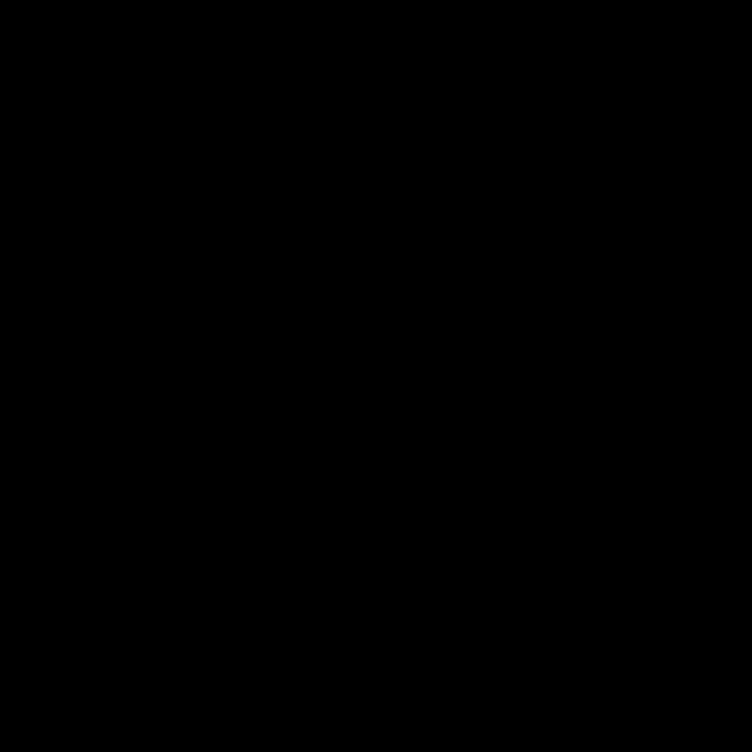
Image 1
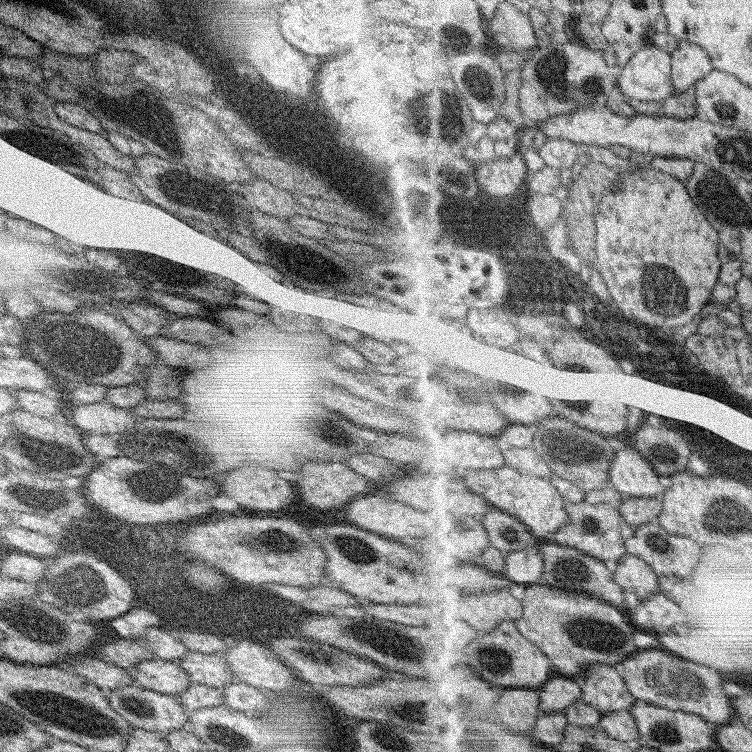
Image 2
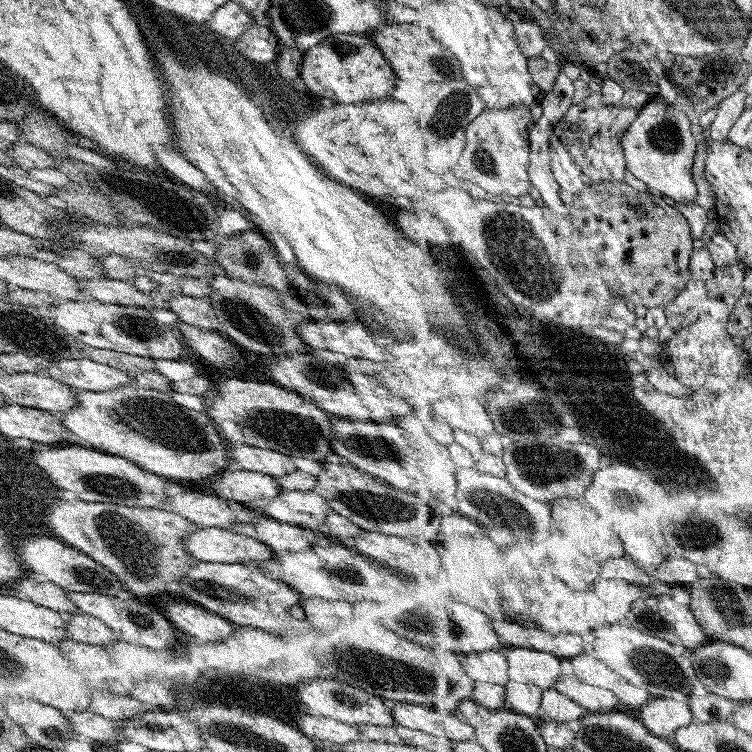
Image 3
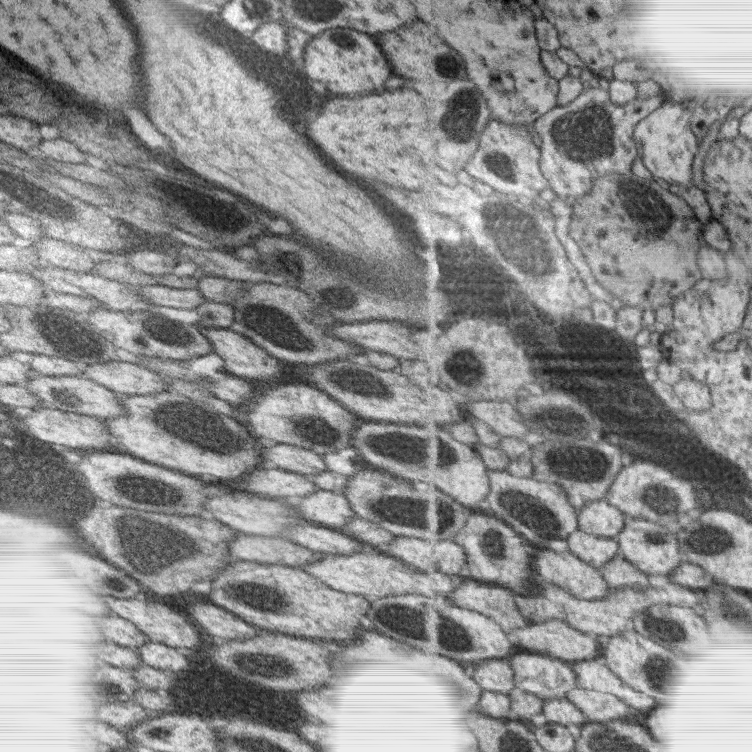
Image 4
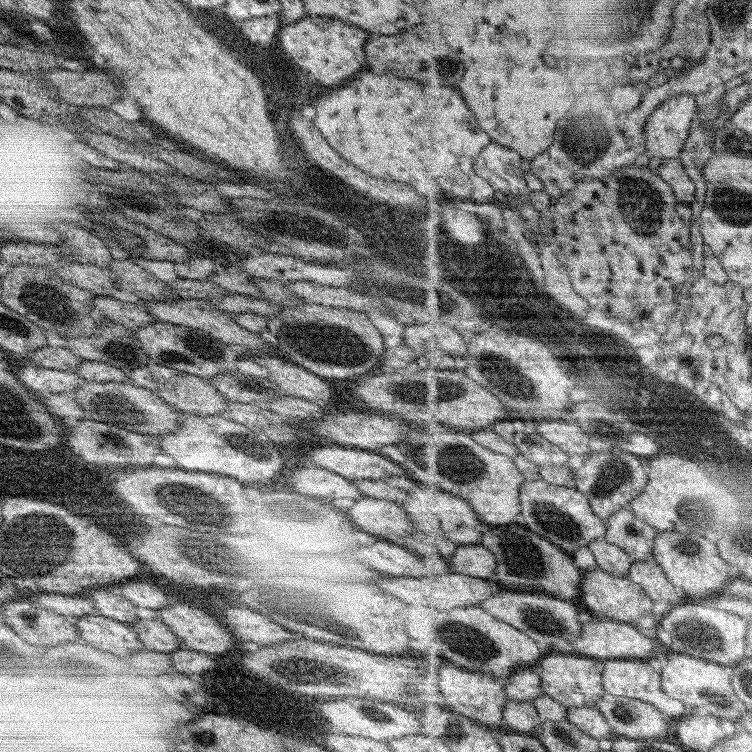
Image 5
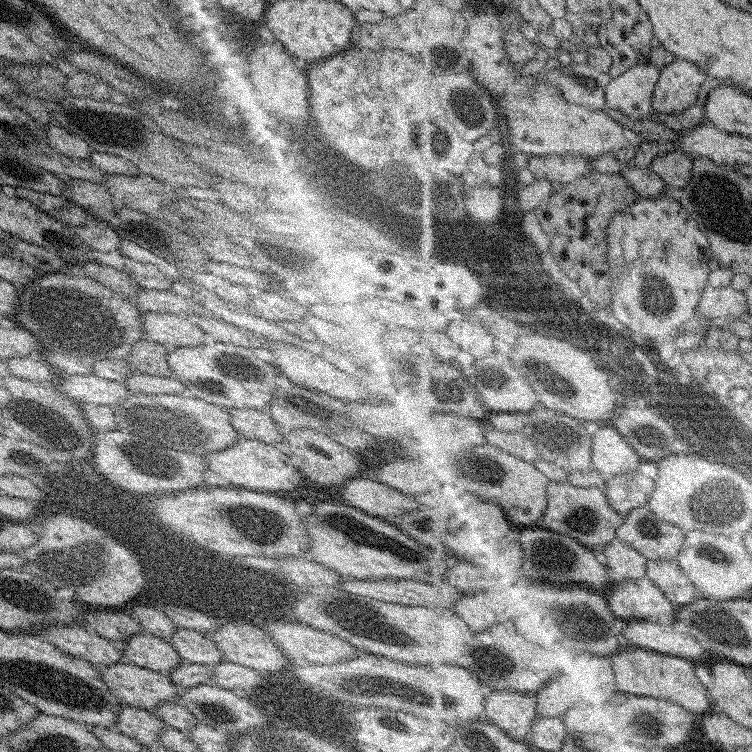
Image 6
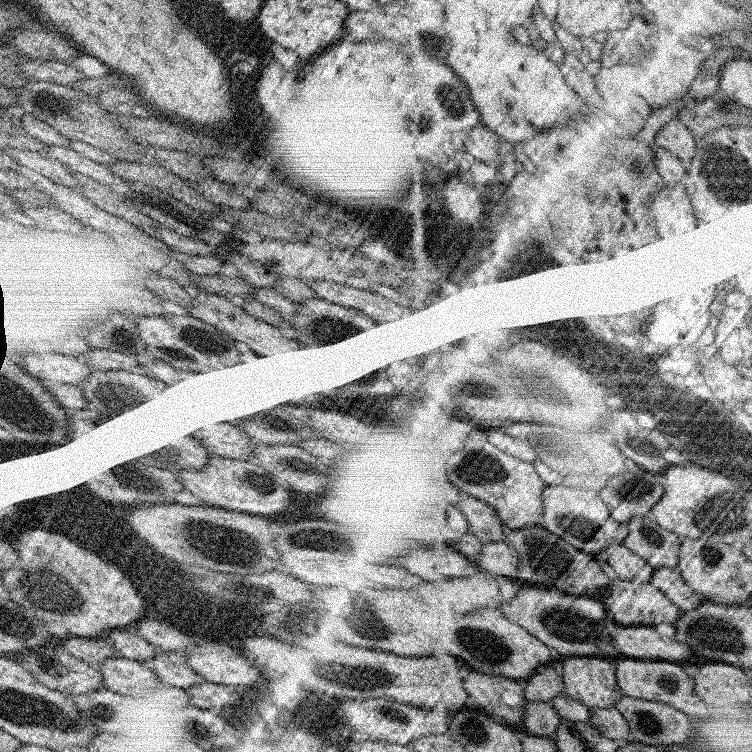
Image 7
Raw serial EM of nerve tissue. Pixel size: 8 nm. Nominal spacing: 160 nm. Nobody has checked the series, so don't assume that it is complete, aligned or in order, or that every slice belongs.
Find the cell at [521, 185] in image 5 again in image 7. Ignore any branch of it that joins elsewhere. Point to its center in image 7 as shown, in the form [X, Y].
[483, 143]

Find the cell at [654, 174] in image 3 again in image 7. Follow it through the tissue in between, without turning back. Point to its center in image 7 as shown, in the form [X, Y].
[672, 66]

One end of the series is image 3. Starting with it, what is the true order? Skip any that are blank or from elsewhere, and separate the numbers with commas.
3, 4, 5, 7, 6, 2

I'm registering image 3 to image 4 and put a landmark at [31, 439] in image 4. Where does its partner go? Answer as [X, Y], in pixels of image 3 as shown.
[21, 442]

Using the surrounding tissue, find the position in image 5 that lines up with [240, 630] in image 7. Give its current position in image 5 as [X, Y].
[239, 602]

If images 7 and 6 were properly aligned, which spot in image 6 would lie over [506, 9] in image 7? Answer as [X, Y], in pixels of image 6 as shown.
[518, 25]

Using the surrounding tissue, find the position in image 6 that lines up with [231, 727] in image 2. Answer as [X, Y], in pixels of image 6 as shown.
[240, 708]

